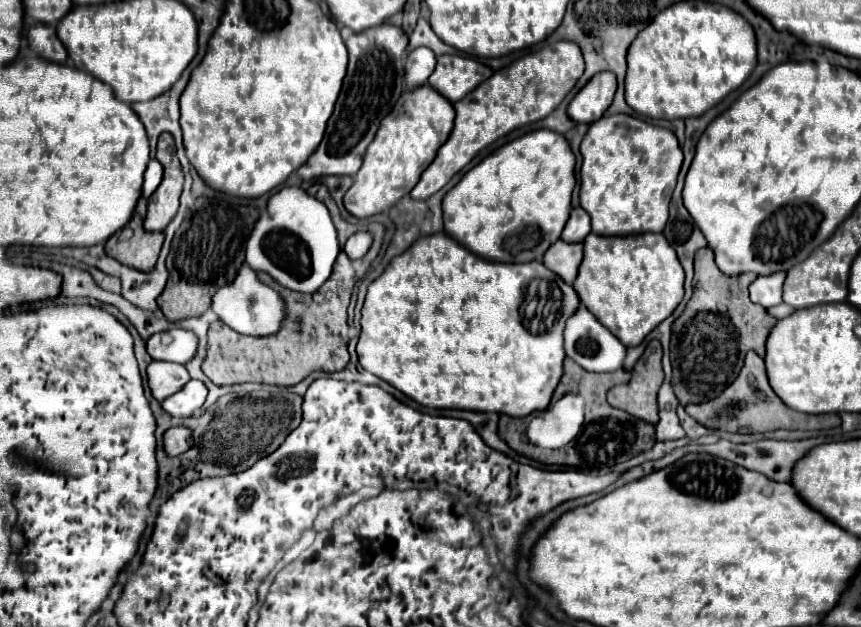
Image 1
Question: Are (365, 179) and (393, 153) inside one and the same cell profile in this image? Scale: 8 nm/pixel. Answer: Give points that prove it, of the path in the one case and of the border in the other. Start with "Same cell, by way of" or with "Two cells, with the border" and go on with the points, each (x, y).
Same cell, by way of (377, 166)

